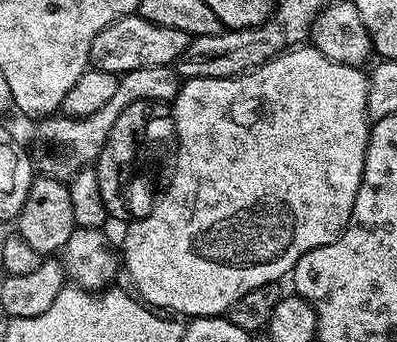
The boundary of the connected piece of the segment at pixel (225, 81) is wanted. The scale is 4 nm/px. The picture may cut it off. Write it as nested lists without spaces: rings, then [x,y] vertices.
[[[298,46],[290,48],[288,52],[281,53],[268,60],[265,64],[260,64],[240,76],[228,76],[227,78],[191,78],[185,80],[184,83],[176,89],[175,95],[171,101],[171,120],[181,120],[181,164],[177,164],[177,180],[173,180],[173,188],[169,188],[169,196],[165,196],[165,201],[152,205],[148,209],[150,211],[142,220],[137,220],[125,232],[125,260],[123,267],[131,272],[131,278],[134,279],[135,292],[138,297],[148,307],[158,310],[165,309],[172,314],[176,314],[181,318],[196,318],[199,316],[220,316],[228,313],[229,307],[232,306],[239,298],[243,298],[243,294],[247,294],[247,290],[255,290],[264,284],[276,284],[282,278],[288,277],[292,273],[293,268],[299,262],[299,258],[303,258],[303,254],[307,254],[311,250],[315,250],[319,246],[327,246],[331,242],[335,242],[335,238],[341,236],[341,231],[349,225],[349,219],[353,213],[355,206],[355,194],[359,194],[359,186],[363,178],[363,170],[365,169],[365,155],[369,149],[369,133],[371,131],[371,115],[369,110],[369,85],[370,77],[364,67],[356,64],[340,64],[331,58],[327,58],[323,54],[319,54],[319,50],[312,46]]]

